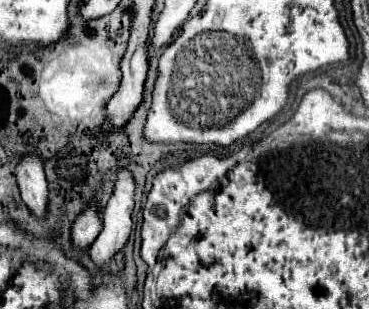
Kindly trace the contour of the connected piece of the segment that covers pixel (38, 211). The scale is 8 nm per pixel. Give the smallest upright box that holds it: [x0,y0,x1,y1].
[17,156,49,220]

